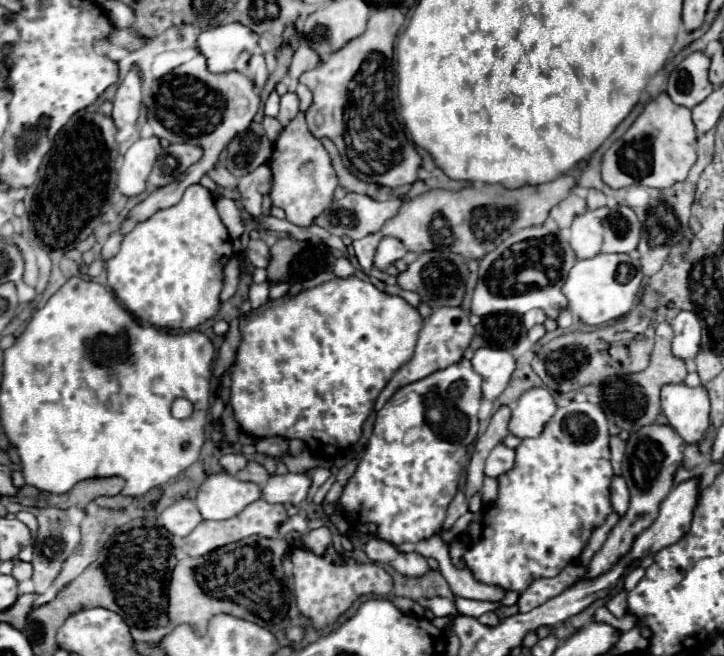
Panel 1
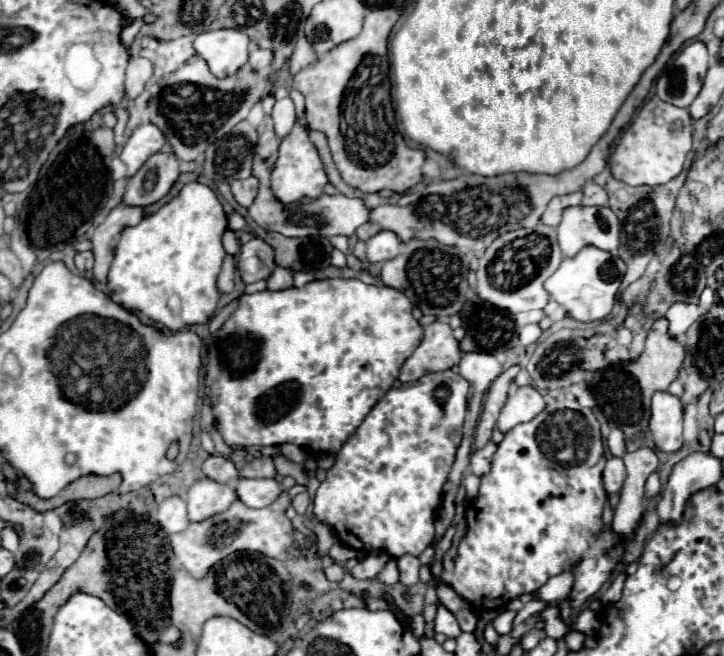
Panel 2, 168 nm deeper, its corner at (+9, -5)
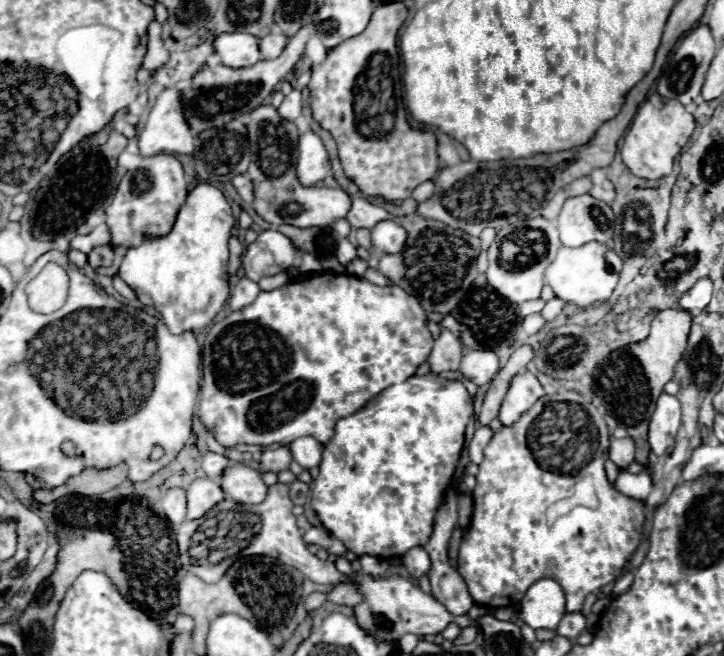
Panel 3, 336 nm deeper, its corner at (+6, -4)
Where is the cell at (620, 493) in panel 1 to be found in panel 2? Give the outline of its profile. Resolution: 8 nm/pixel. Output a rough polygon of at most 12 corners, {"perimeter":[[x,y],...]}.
{"perimeter":[[613,457],[603,471],[603,485],[609,497],[623,487],[625,465]]}

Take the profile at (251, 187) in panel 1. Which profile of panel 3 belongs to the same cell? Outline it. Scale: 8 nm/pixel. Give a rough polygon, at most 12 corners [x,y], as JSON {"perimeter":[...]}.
{"perimeter":[[246,174],[234,176],[232,186],[244,202],[252,202],[252,182]]}

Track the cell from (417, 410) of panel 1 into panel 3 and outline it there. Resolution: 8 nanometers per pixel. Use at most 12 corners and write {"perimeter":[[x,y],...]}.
{"perimeter":[[410,376],[340,418],[312,510],[356,556],[424,546],[474,416]]}

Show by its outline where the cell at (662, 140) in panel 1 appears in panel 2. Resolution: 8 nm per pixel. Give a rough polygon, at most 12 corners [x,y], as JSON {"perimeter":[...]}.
{"perimeter":[[647,99],[609,157],[611,175],[655,187],[683,171],[687,109]]}

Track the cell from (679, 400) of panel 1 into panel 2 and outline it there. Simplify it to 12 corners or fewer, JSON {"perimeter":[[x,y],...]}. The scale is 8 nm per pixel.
{"perimeter":[[655,393],[649,419],[657,451],[683,447],[683,403]]}

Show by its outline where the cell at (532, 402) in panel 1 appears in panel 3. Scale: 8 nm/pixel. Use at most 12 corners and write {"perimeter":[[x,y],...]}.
{"perimeter":[[518,372],[502,400],[498,420],[514,424],[542,396],[538,378]]}

